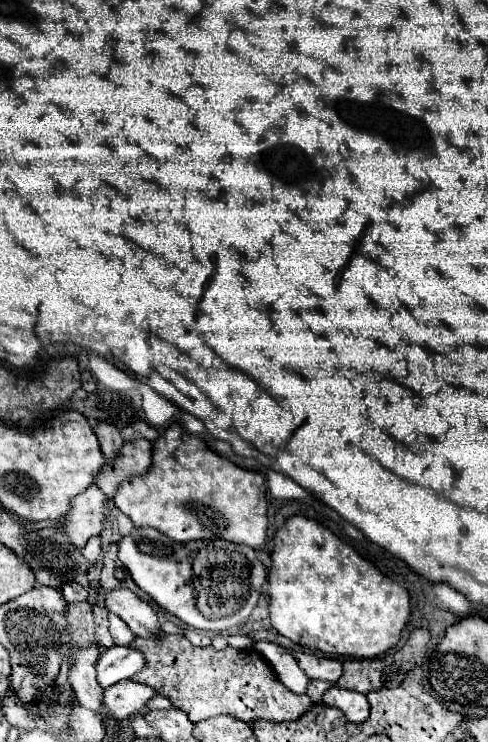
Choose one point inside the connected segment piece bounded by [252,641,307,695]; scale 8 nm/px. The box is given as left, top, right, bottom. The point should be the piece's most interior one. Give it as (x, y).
(285, 667)

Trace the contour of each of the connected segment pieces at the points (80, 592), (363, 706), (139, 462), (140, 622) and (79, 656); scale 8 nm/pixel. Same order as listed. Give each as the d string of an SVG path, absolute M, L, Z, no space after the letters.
M65 583L63 587L59 587L61 595L65 597L67 603L77 603L77 601L85 601L87 599L87 589L81 587L79 583Z
M337 685L329 687L323 697L321 697L323 705L329 707L337 707L345 713L345 717L353 723L363 723L369 717L369 703L365 699L363 693L355 693L355 691L347 691L341 689Z
M147 439L125 441L123 447L119 449L115 461L105 463L101 467L101 471L95 475L95 485L111 499L121 481L125 481L133 475L143 475L149 469L151 449L153 449L153 445Z
M123 587L109 591L105 593L105 605L111 613L119 615L137 637L151 637L161 633L155 611L133 591Z
M89 645L73 653L69 661L69 683L77 693L77 701L87 709L103 709L103 689L95 681L95 661L99 657L99 647Z

